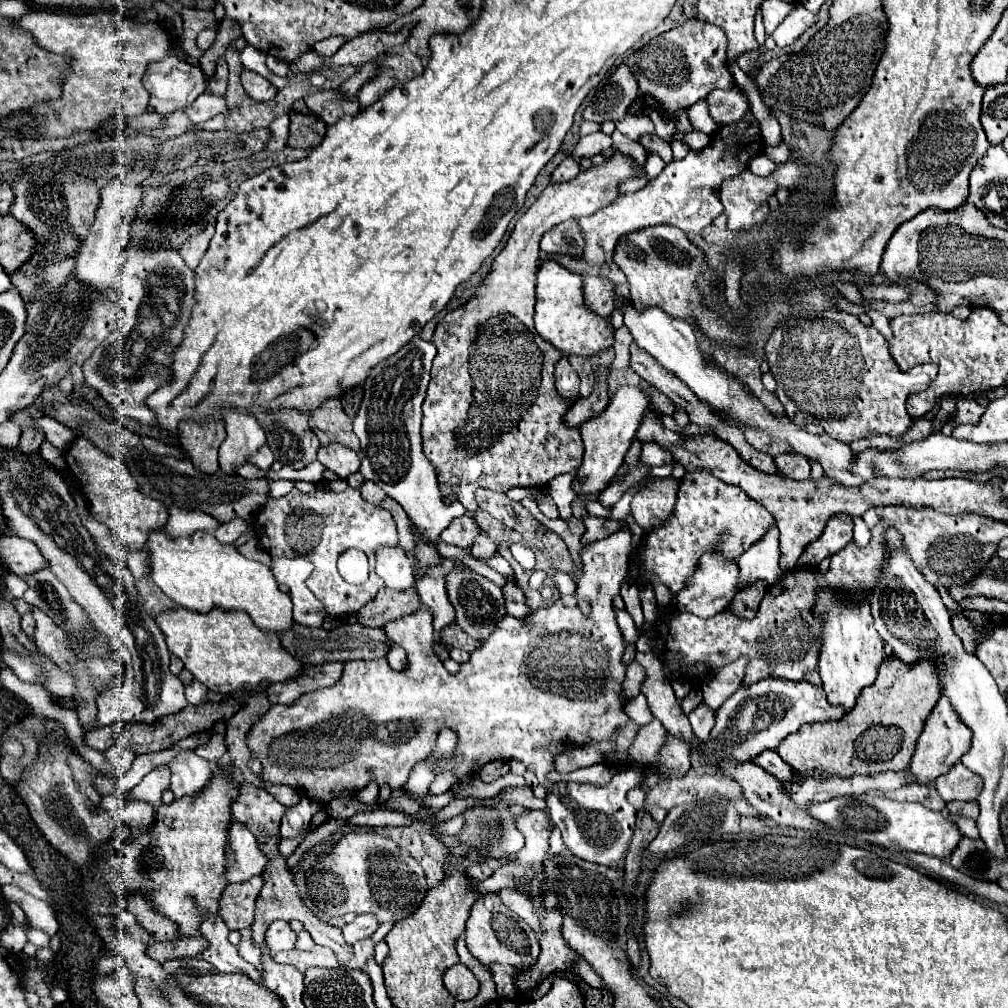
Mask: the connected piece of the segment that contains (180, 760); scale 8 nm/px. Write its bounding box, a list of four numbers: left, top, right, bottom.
[168,750,212,798]

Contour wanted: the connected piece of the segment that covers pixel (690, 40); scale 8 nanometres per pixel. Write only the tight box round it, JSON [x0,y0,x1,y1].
[626,18,734,116]

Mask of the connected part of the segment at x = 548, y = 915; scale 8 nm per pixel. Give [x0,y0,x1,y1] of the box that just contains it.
[518,868,580,992]

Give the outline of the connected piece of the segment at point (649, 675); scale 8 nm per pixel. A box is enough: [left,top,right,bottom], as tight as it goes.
[636,652,694,740]

